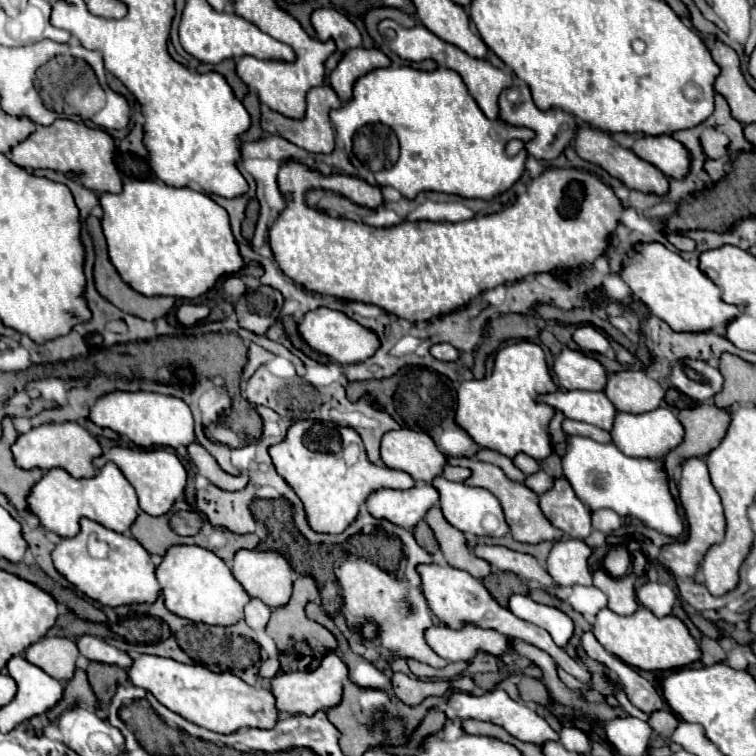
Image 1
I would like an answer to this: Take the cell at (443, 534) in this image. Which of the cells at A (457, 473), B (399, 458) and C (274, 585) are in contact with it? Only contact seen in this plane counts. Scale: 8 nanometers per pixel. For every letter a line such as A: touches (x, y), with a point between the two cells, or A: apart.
A: apart
B: apart
C: apart

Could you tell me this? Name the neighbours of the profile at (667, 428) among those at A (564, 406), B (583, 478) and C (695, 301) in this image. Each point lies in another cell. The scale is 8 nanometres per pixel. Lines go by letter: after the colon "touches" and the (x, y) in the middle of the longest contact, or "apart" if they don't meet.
A: touches (613, 421)
B: touches (632, 456)
C: apart

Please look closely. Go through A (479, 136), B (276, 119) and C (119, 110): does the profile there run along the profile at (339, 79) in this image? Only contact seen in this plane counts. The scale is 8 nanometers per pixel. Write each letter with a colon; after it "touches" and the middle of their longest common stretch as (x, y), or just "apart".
A: touches (361, 76)
B: touches (335, 91)
C: apart

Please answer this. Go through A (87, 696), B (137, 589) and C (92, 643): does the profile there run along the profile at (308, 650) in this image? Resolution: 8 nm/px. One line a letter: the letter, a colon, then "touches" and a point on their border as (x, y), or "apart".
A: apart
B: apart
C: apart

